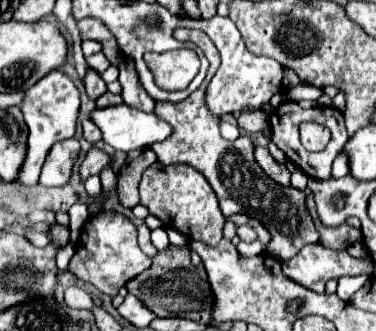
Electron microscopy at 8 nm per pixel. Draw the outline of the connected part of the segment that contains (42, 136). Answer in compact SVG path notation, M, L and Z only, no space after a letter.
M52 71L52 75L46 75L32 87L32 91L26 91L26 99L22 105L22 113L26 119L26 125L30 129L28 135L28 159L24 161L24 171L20 171L20 183L32 185L38 183L40 177L40 167L50 151L50 147L58 141L70 139L76 133L76 119L78 119L78 109L80 109L80 93L74 85L74 81L64 75L62 71Z

